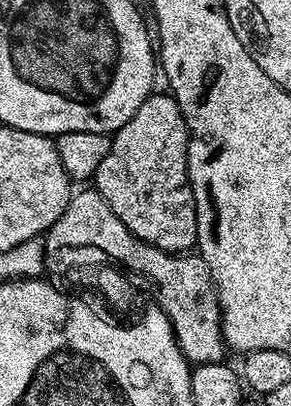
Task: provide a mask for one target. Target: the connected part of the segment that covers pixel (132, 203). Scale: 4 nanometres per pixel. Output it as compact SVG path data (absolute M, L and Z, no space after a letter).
M171 94L148 96L146 102L138 106L134 118L112 136L110 154L106 154L102 166L98 166L94 188L142 242L150 242L164 252L181 254L191 253L197 247L196 199L188 177L188 123Z

